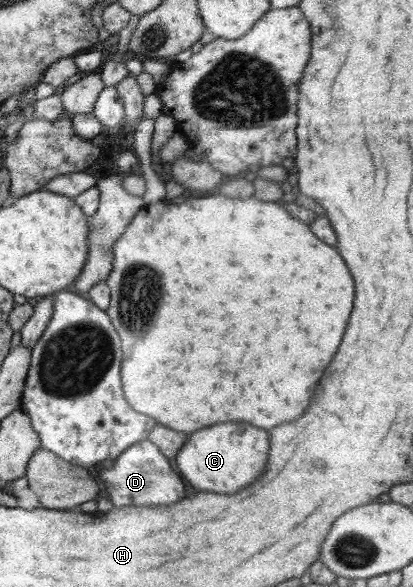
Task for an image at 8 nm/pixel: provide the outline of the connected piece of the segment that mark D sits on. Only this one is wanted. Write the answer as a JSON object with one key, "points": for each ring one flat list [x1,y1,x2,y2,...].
{"points":[[148,438,130,446,118,459,98,468,98,478,106,485,106,496,114,506,164,506,184,498,190,492,182,483,179,472,170,466,168,458]]}

